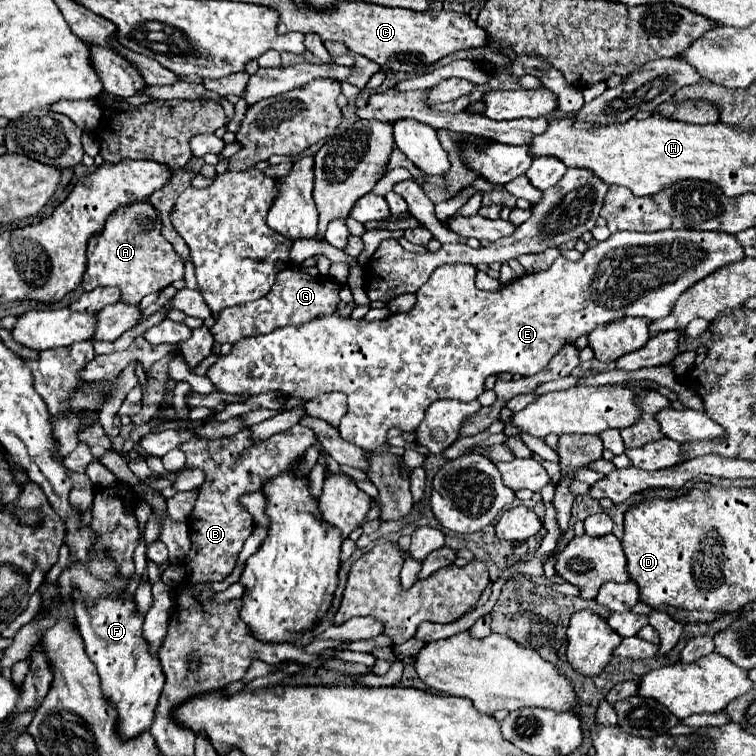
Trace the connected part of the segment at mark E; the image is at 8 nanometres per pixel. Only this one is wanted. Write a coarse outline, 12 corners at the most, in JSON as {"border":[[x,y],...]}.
{"border":[[618,232],[498,292],[446,264],[410,312],[242,338],[220,392],[344,392],[376,450],[432,402],[668,316],[732,234]]}

